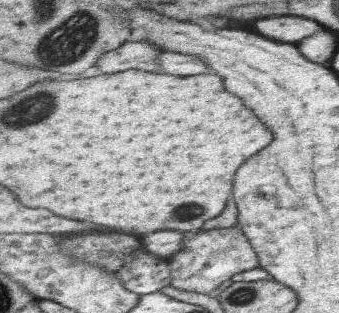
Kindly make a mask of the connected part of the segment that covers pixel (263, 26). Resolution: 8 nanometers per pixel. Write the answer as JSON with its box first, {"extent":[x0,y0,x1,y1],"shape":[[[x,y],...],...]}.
{"extent":[255,16,323,42],"shape":[[[300,16],[266,18],[266,20],[258,20],[255,24],[258,34],[282,42],[298,42],[302,38],[316,34],[322,26],[323,24],[318,24],[318,21]]]}

